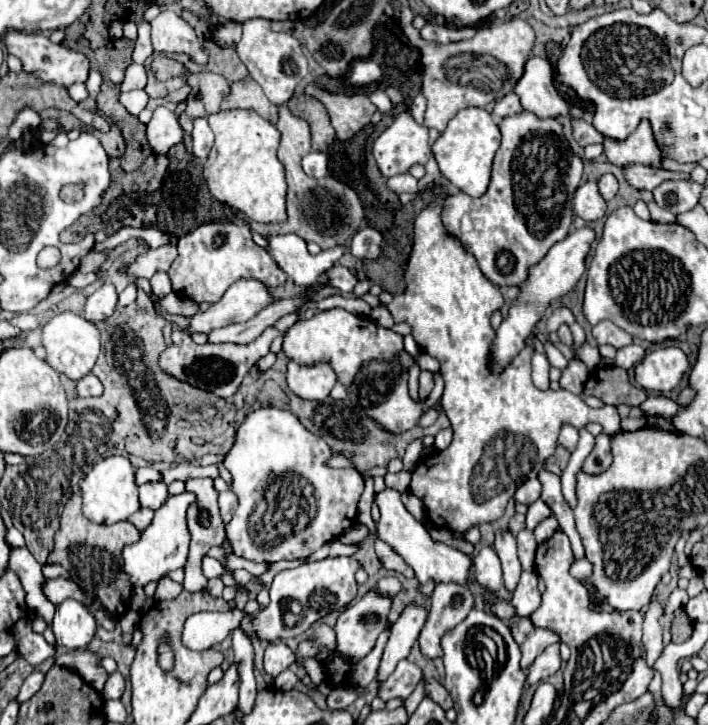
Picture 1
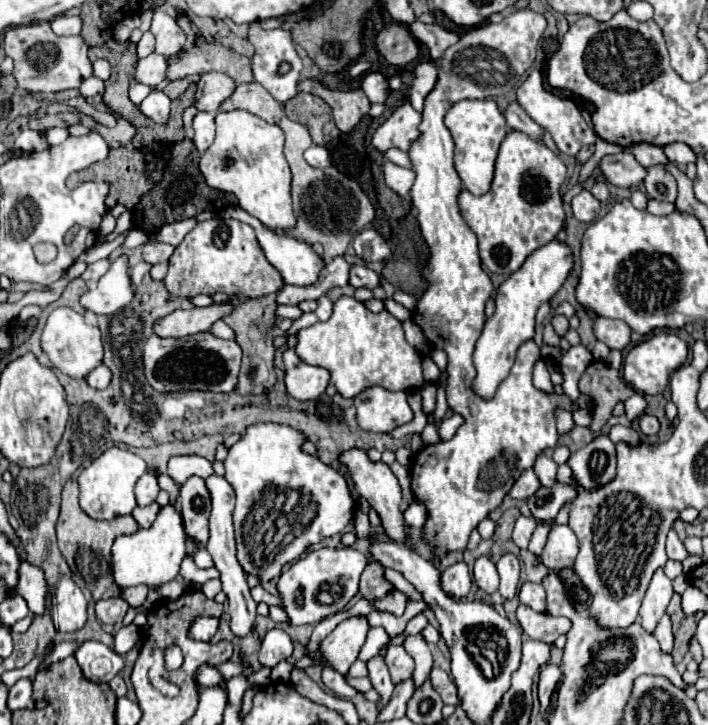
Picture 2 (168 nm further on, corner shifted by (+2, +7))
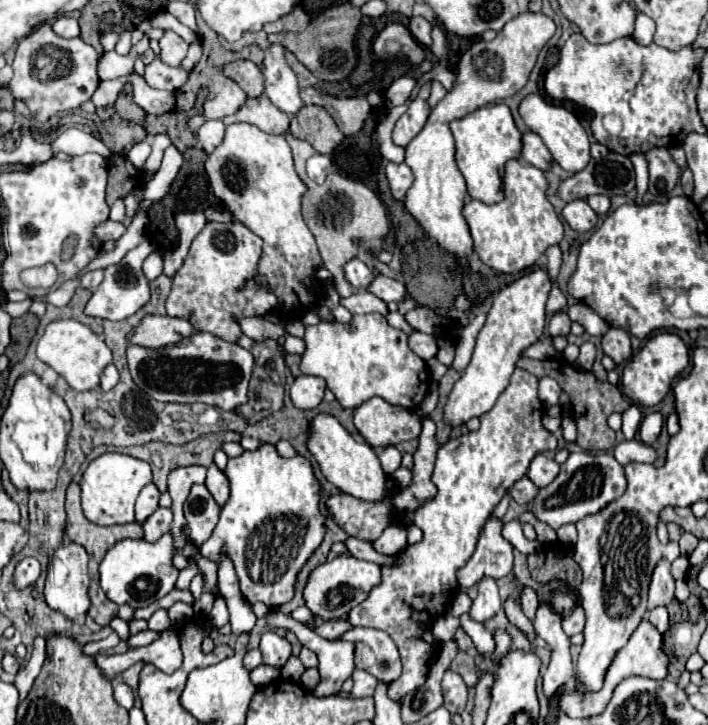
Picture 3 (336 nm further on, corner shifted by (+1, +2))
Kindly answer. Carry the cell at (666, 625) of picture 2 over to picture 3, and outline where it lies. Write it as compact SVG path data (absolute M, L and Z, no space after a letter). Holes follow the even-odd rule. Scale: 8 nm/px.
M654 608L652 612L648 612L648 616L646 616L646 618L656 626L656 630L658 630L660 634L664 634L664 632L670 628L666 608Z

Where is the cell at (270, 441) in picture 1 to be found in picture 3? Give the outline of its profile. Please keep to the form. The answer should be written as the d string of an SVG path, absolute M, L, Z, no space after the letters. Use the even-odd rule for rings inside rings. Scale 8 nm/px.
M262 444L254 452L244 452L228 460L224 470L230 482L230 500L220 510L220 522L212 536L200 546L202 556L218 562L222 554L230 556L240 578L242 594L250 604L264 602L268 608L278 608L294 596L294 580L304 562L314 554L326 536L326 518L320 514L320 482L316 480L310 460L298 456L298 460L286 460L278 454L274 444Z

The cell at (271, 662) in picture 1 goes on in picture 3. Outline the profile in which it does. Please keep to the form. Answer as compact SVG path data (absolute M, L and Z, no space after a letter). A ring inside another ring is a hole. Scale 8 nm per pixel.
M266 632L260 640L260 652L262 652L262 662L266 666L282 668L292 654L292 646L284 636L278 636L276 632Z

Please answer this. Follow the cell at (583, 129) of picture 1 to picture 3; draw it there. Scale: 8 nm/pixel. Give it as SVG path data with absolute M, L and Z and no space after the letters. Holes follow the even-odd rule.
M528 94L526 98L522 98L520 102L520 116L524 120L524 124L534 130L536 134L540 134L540 138L544 140L544 144L548 146L552 158L568 172L580 172L588 160L590 160L590 140L586 130L582 128L582 124L578 122L578 118L562 108L562 106L554 106L548 104L540 94Z

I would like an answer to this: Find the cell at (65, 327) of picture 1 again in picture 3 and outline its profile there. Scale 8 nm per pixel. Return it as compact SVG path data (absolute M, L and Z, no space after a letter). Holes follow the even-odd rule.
M54 320L46 326L44 336L38 342L36 354L42 362L52 366L74 390L94 390L98 388L100 372L112 362L112 352L102 340L102 336L94 334L88 326L76 320Z

